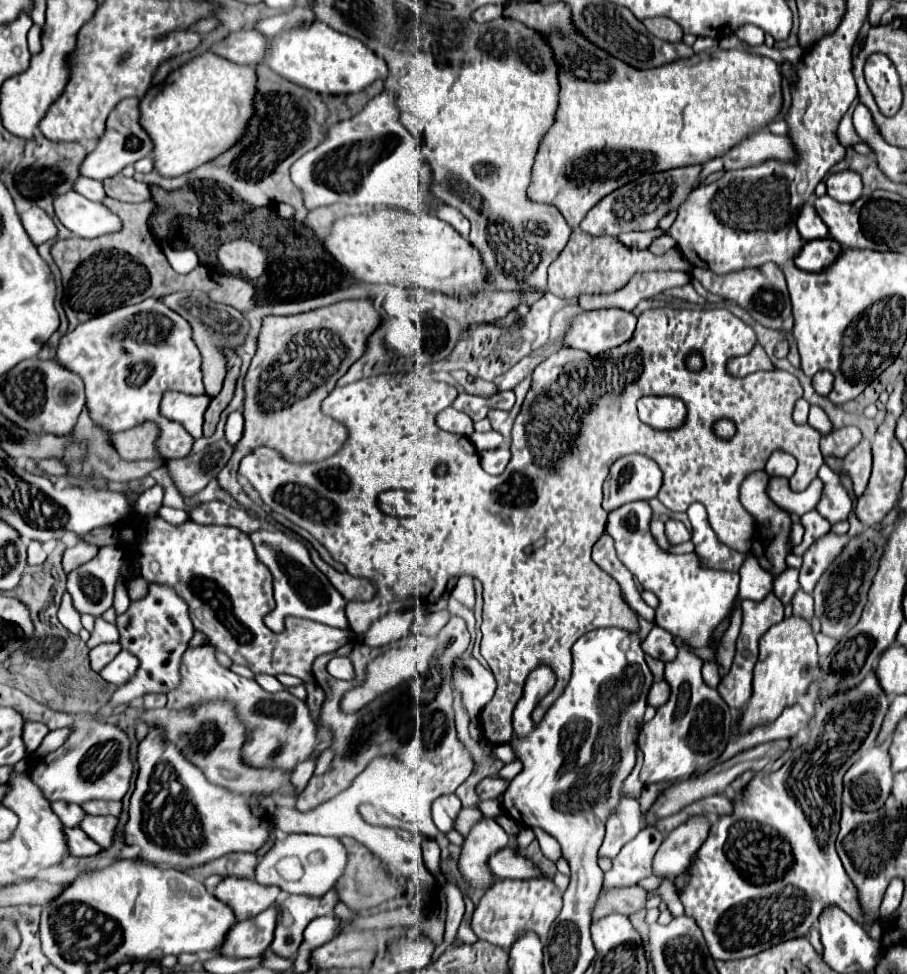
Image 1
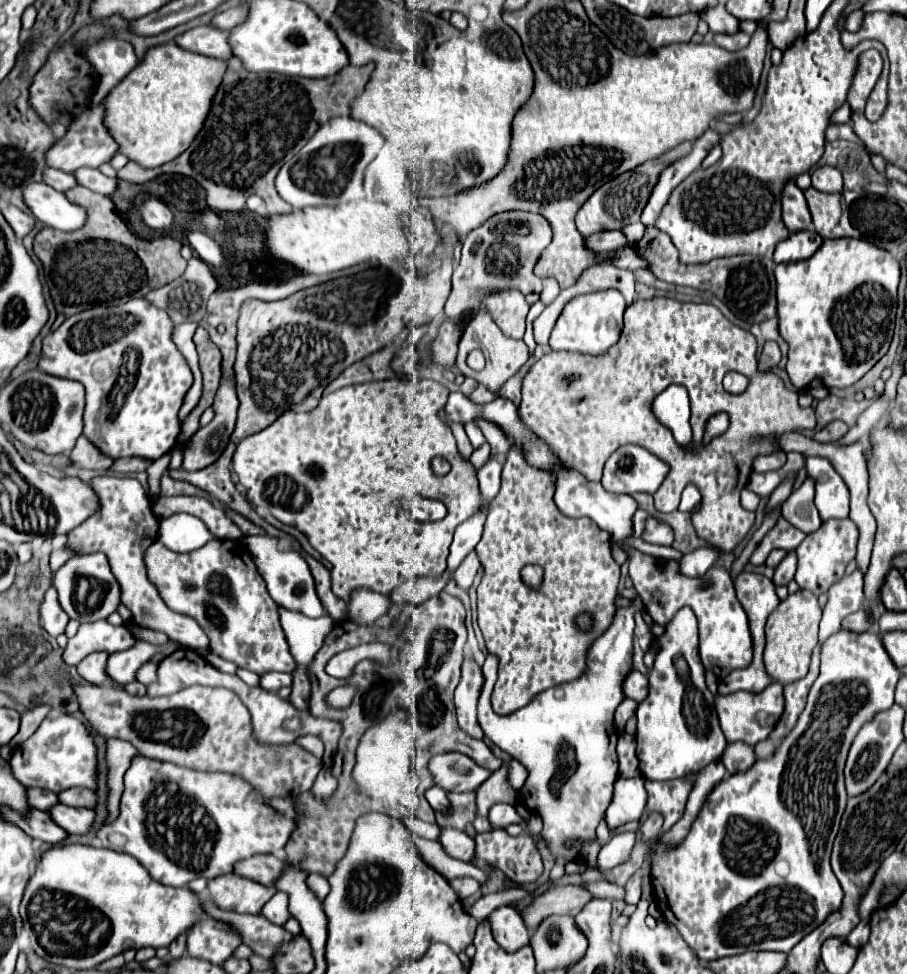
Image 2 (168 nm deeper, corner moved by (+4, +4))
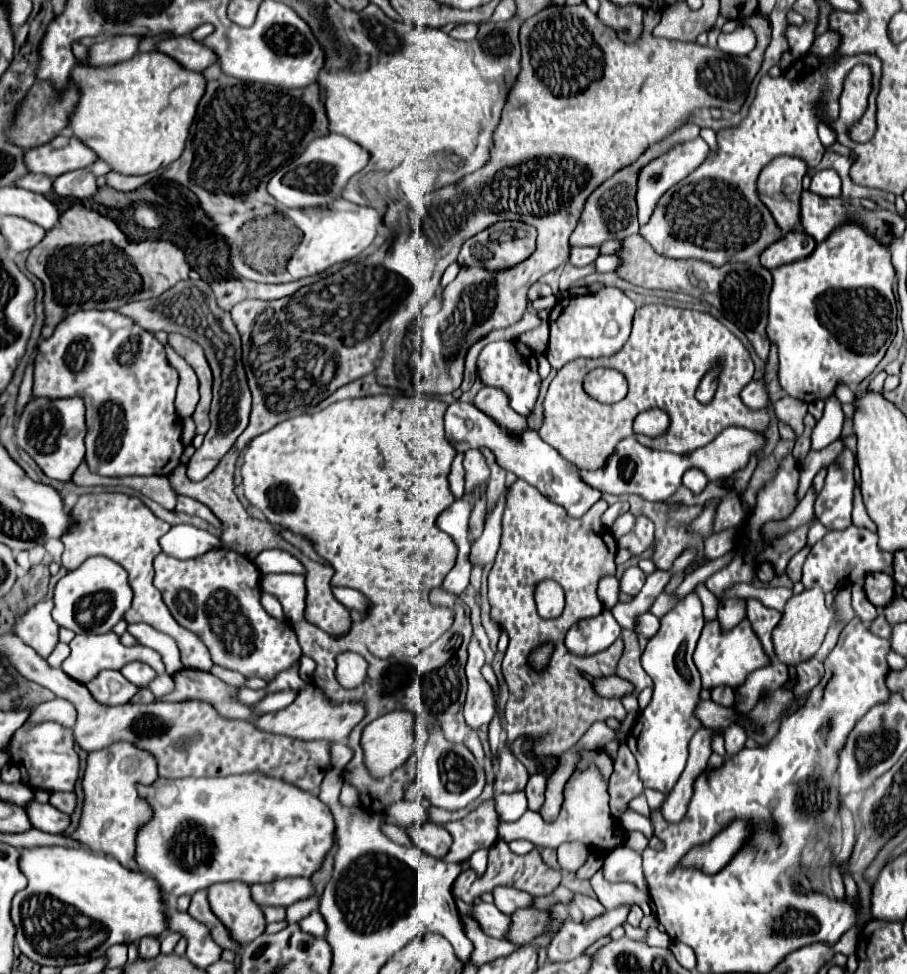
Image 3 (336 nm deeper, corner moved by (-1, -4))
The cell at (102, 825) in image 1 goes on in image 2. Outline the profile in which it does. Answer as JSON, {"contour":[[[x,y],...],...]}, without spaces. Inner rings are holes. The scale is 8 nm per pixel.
{"contour":[[[63,803],[53,807],[53,811],[49,811],[49,815],[53,817],[53,821],[59,827],[63,827],[65,831],[69,831],[73,835],[85,835],[93,827],[93,821],[95,821],[95,811],[75,809],[75,807],[67,807]]]}

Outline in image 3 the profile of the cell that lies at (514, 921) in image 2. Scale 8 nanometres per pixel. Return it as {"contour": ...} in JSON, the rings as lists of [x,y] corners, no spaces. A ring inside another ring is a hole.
{"contour":[[[478,903],[470,907],[472,919],[480,925],[480,929],[496,939],[504,939],[506,927],[510,927],[510,917],[500,913],[494,903]]]}

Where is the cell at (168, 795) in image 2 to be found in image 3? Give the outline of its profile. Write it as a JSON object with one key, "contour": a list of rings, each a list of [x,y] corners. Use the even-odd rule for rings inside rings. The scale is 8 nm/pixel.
{"contour":[[[260,771],[254,773],[242,773],[242,775],[228,775],[228,777],[202,777],[202,779],[158,779],[158,783],[154,783],[154,787],[138,787],[140,795],[146,797],[150,801],[150,805],[154,807],[154,819],[142,827],[142,831],[138,831],[138,851],[136,851],[136,859],[142,871],[148,871],[158,885],[162,887],[164,893],[172,895],[172,897],[180,897],[180,895],[192,895],[198,889],[206,889],[212,883],[220,883],[220,881],[242,881],[248,885],[254,883],[272,883],[286,877],[312,877],[324,863],[326,855],[330,853],[332,845],[334,845],[334,819],[328,811],[328,807],[312,793],[284,781],[284,779],[276,779],[276,777],[268,777]]]}

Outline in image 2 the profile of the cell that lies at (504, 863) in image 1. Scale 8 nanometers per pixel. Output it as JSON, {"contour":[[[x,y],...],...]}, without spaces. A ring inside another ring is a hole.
{"contour":[[[443,827],[439,843],[447,851],[447,855],[451,855],[455,859],[461,859],[461,861],[467,861],[467,863],[471,859],[475,859],[475,839],[469,837],[465,831]]]}

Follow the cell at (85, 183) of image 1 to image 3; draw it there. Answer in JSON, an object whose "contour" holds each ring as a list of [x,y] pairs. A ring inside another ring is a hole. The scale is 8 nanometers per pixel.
{"contour":[[[28,173],[28,175],[20,177],[14,185],[16,187],[22,187],[22,189],[28,189],[28,191],[34,191],[34,193],[48,193],[48,191],[52,191],[52,181],[54,179],[50,179],[46,175]]]}

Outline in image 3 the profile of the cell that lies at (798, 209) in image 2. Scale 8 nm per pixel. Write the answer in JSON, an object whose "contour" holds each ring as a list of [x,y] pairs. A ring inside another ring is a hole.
{"contour":[[[782,155],[772,159],[758,175],[758,197],[784,233],[798,223],[798,195],[806,169],[808,165],[802,159]]]}

